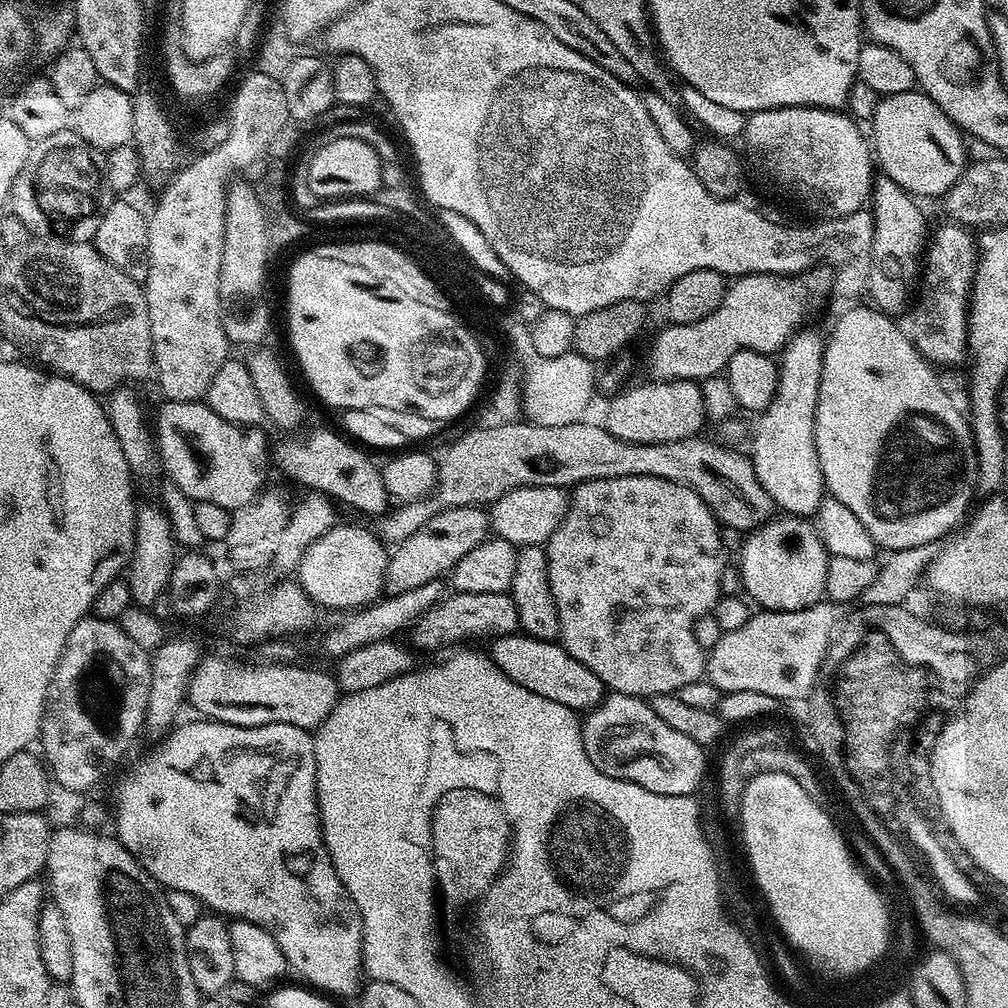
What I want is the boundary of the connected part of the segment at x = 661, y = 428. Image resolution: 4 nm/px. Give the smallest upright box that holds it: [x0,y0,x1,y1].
[602,379,706,444]

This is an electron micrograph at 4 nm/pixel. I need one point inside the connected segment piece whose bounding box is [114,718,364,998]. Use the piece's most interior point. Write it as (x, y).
(229, 814)

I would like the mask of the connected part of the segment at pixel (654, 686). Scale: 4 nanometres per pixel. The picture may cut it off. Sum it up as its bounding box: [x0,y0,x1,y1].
[546,476,726,698]

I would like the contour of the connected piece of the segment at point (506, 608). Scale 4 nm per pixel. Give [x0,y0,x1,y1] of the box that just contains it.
[406,591,520,652]

